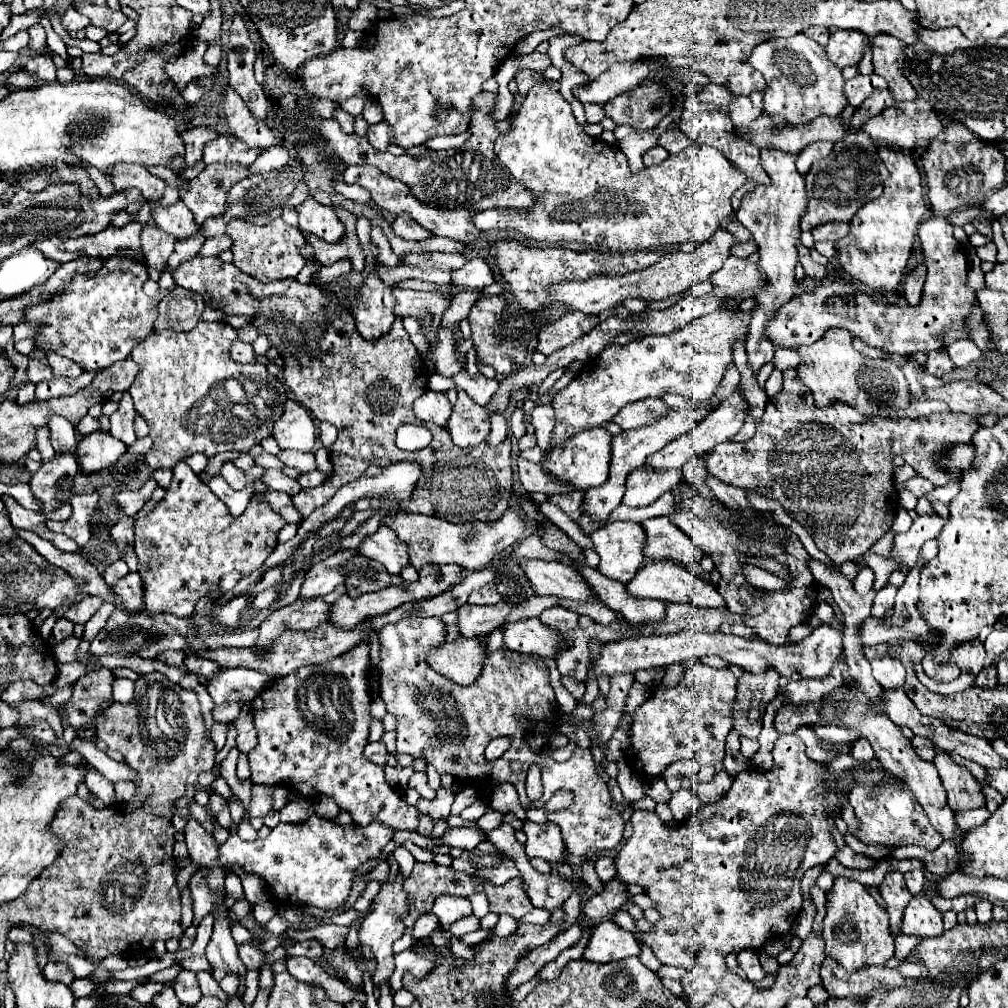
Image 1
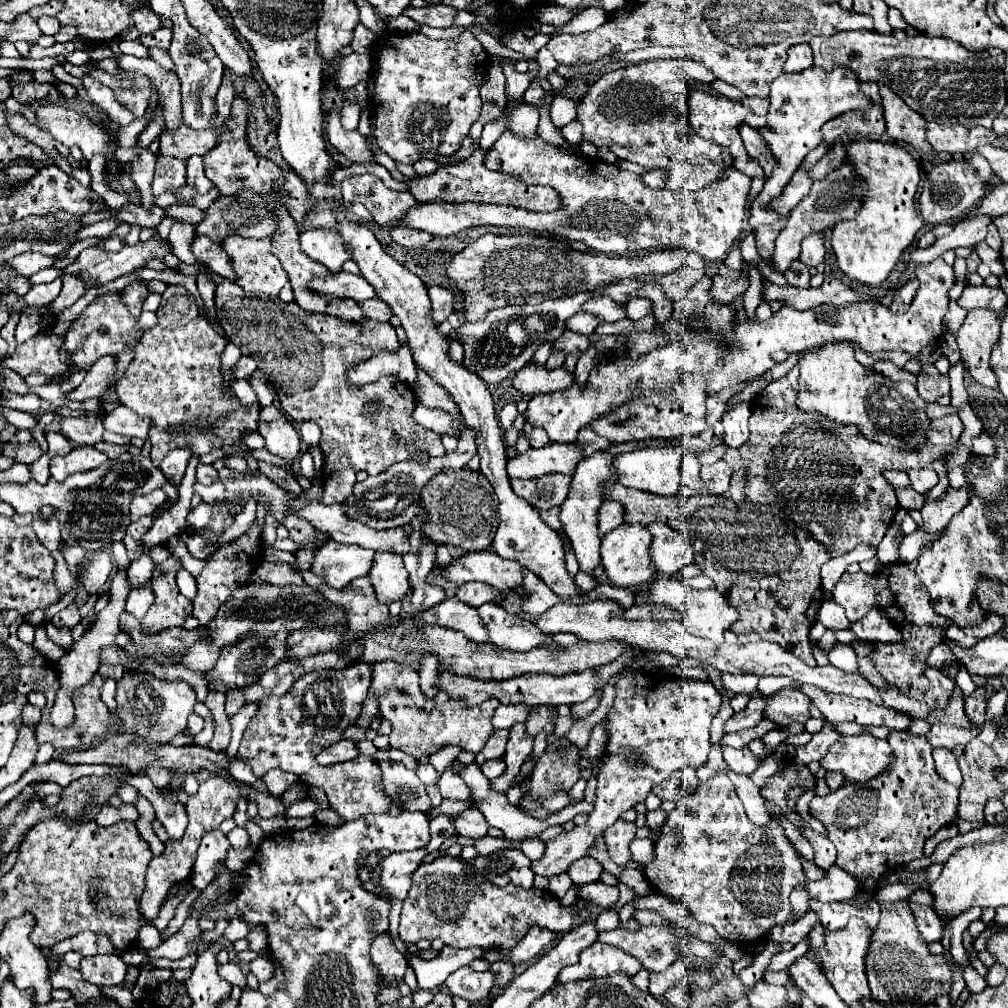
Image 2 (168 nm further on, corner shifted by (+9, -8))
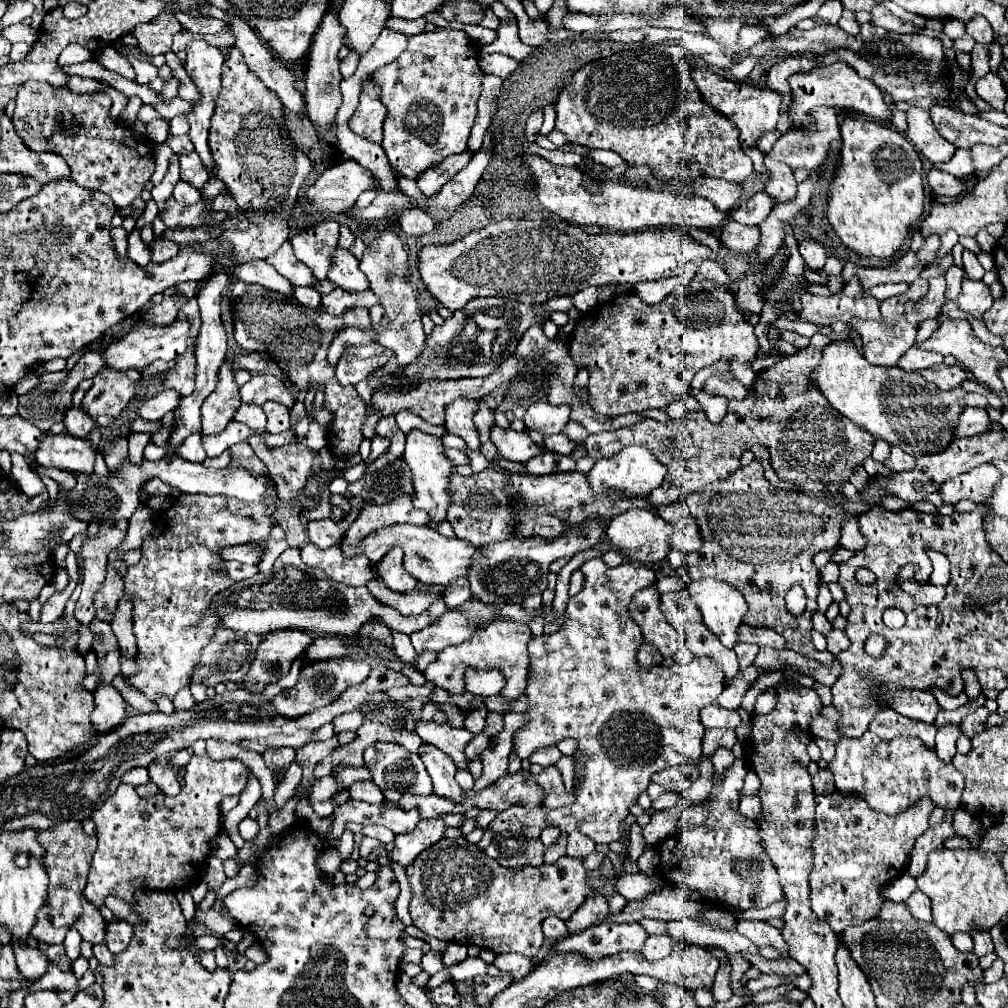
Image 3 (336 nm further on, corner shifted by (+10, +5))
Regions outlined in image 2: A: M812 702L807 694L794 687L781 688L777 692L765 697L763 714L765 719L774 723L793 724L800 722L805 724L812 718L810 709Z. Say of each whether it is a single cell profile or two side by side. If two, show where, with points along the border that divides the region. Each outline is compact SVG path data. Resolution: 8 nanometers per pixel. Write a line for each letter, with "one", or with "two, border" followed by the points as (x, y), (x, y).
A: one

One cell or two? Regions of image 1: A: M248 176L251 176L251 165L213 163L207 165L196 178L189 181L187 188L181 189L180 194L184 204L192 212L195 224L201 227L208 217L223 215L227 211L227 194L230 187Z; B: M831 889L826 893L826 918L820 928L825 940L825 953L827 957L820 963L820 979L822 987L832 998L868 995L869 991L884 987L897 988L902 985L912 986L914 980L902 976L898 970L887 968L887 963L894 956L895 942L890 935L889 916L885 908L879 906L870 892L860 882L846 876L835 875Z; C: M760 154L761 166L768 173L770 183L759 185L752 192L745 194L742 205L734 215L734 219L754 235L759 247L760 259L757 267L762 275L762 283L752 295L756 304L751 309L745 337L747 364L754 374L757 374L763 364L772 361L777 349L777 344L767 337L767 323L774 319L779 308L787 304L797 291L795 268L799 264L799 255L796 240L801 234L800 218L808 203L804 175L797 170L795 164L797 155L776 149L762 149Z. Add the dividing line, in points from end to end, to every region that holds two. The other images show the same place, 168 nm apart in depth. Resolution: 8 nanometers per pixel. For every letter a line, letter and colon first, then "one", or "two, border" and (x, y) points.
A: one
B: two, border (827, 956), (833, 957), (849, 970), (871, 963), (885, 964)
C: one

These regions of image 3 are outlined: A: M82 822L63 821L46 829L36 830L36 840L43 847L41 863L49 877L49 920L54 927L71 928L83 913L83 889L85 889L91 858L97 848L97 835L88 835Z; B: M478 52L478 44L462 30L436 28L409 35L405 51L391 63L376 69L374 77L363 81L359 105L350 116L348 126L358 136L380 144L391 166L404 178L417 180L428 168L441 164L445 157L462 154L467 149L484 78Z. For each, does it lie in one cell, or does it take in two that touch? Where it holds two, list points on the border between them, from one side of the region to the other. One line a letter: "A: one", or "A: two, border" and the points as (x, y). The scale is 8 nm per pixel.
A: one
B: two, border (374, 77), (373, 79), (380, 90), (381, 103), (386, 110), (381, 124), (380, 143)

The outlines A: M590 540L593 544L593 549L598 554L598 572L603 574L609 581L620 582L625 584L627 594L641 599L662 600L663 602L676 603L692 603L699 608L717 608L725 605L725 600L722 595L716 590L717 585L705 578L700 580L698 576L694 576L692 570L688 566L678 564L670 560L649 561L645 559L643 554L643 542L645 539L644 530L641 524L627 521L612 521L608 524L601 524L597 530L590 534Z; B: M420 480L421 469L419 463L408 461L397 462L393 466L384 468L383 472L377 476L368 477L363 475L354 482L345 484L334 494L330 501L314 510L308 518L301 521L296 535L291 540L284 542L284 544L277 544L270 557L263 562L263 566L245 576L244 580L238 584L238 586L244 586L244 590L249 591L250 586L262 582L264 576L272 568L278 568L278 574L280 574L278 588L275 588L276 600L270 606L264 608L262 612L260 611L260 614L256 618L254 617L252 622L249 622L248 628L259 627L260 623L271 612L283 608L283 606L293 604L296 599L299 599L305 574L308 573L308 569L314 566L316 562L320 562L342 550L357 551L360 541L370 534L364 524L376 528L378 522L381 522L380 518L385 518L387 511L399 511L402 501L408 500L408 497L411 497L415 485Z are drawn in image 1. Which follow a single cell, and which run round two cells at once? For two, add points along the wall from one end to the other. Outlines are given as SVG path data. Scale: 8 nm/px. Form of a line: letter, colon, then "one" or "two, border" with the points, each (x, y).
A: two, border (646, 560), (635, 573), (625, 585)
B: one

